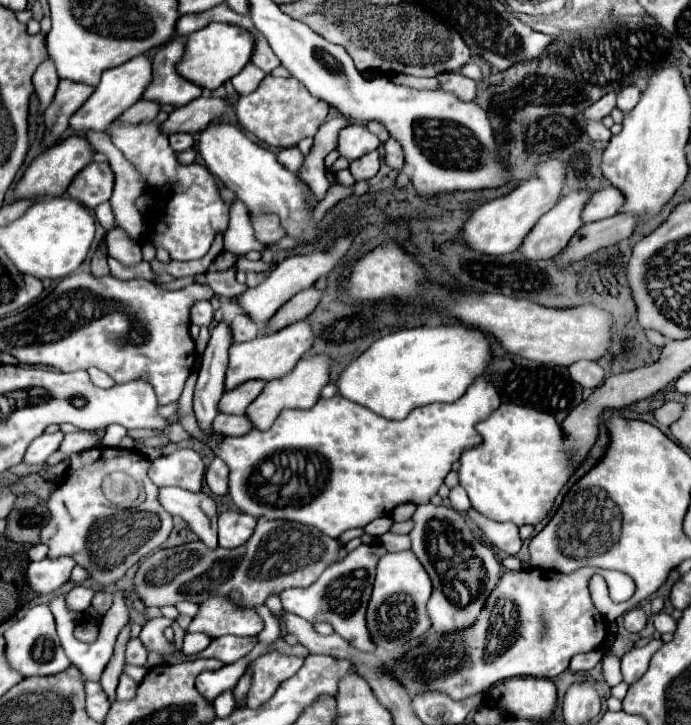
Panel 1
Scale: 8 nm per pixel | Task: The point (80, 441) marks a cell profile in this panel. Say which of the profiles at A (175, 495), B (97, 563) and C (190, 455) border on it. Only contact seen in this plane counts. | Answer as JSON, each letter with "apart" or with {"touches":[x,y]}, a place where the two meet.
{"A":"apart","B":{"touches":[90,448]},"C":"apart"}

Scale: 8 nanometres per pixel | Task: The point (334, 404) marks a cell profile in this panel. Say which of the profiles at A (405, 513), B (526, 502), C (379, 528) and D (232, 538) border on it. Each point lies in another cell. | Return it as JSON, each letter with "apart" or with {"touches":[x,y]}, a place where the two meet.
{"A":{"touches":[403,503]},"B":{"touches":[479,432]},"C":{"touches":[376,518]},"D":{"touches":[245,513]}}

